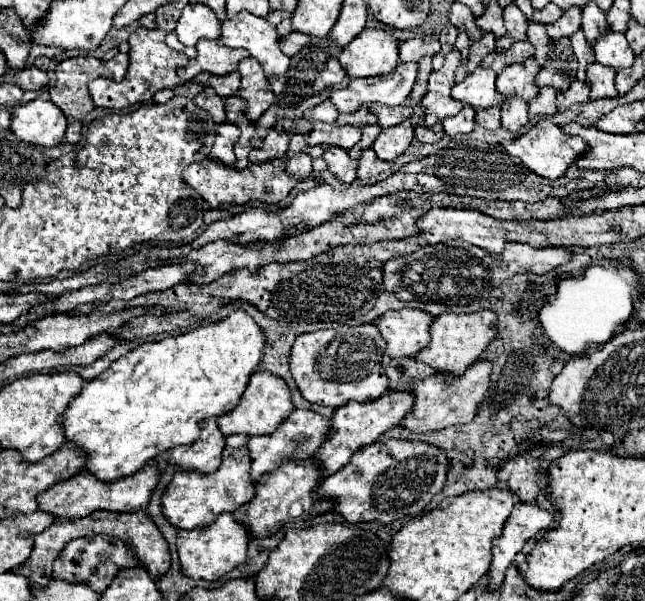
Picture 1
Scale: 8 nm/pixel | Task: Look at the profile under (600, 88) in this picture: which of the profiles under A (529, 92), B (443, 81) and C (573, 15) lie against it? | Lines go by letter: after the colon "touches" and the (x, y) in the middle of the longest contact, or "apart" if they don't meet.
A: apart
B: apart
C: apart

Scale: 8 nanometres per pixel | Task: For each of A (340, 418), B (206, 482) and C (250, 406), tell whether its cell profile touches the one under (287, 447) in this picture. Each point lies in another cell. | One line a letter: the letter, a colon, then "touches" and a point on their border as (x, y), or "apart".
A: touches (325, 439)
B: touches (250, 460)
C: touches (276, 429)

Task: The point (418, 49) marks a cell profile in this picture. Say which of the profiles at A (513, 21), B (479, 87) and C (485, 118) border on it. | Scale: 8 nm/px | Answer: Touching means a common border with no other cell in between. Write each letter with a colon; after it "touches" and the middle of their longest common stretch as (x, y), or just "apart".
A: apart
B: apart
C: apart

